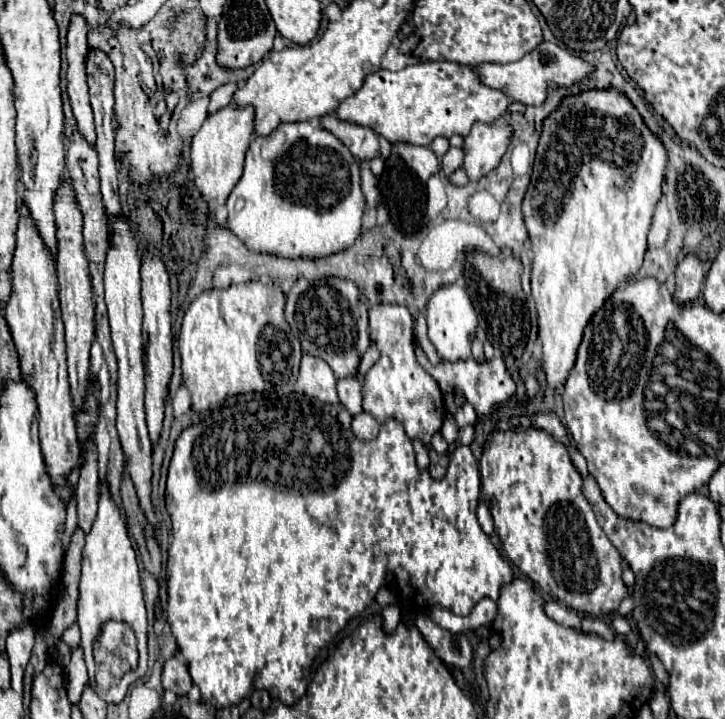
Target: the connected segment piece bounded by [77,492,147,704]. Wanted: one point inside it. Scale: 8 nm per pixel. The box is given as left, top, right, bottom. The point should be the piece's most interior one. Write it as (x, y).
(109, 590)

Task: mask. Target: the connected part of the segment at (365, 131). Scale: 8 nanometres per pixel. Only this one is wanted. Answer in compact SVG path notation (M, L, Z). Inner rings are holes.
M333 114L325 116L323 124L333 136L337 136L349 148L349 152L355 158L373 160L379 156L379 140L371 128L357 126L351 122L341 122Z

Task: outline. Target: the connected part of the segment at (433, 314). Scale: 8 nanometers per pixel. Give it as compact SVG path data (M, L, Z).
M449 284L439 288L427 302L427 324L429 340L445 360L465 360L471 356L471 340L475 338L478 317L471 306L471 300L461 284Z

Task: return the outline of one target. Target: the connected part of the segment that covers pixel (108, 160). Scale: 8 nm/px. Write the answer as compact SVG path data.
M91 48L87 54L87 82L89 82L89 94L91 94L91 106L95 114L95 126L97 126L97 154L99 154L99 174L101 174L101 192L103 202L107 208L107 216L115 216L121 212L119 196L117 196L117 158L115 158L115 130L113 130L113 64L109 56L99 50Z

